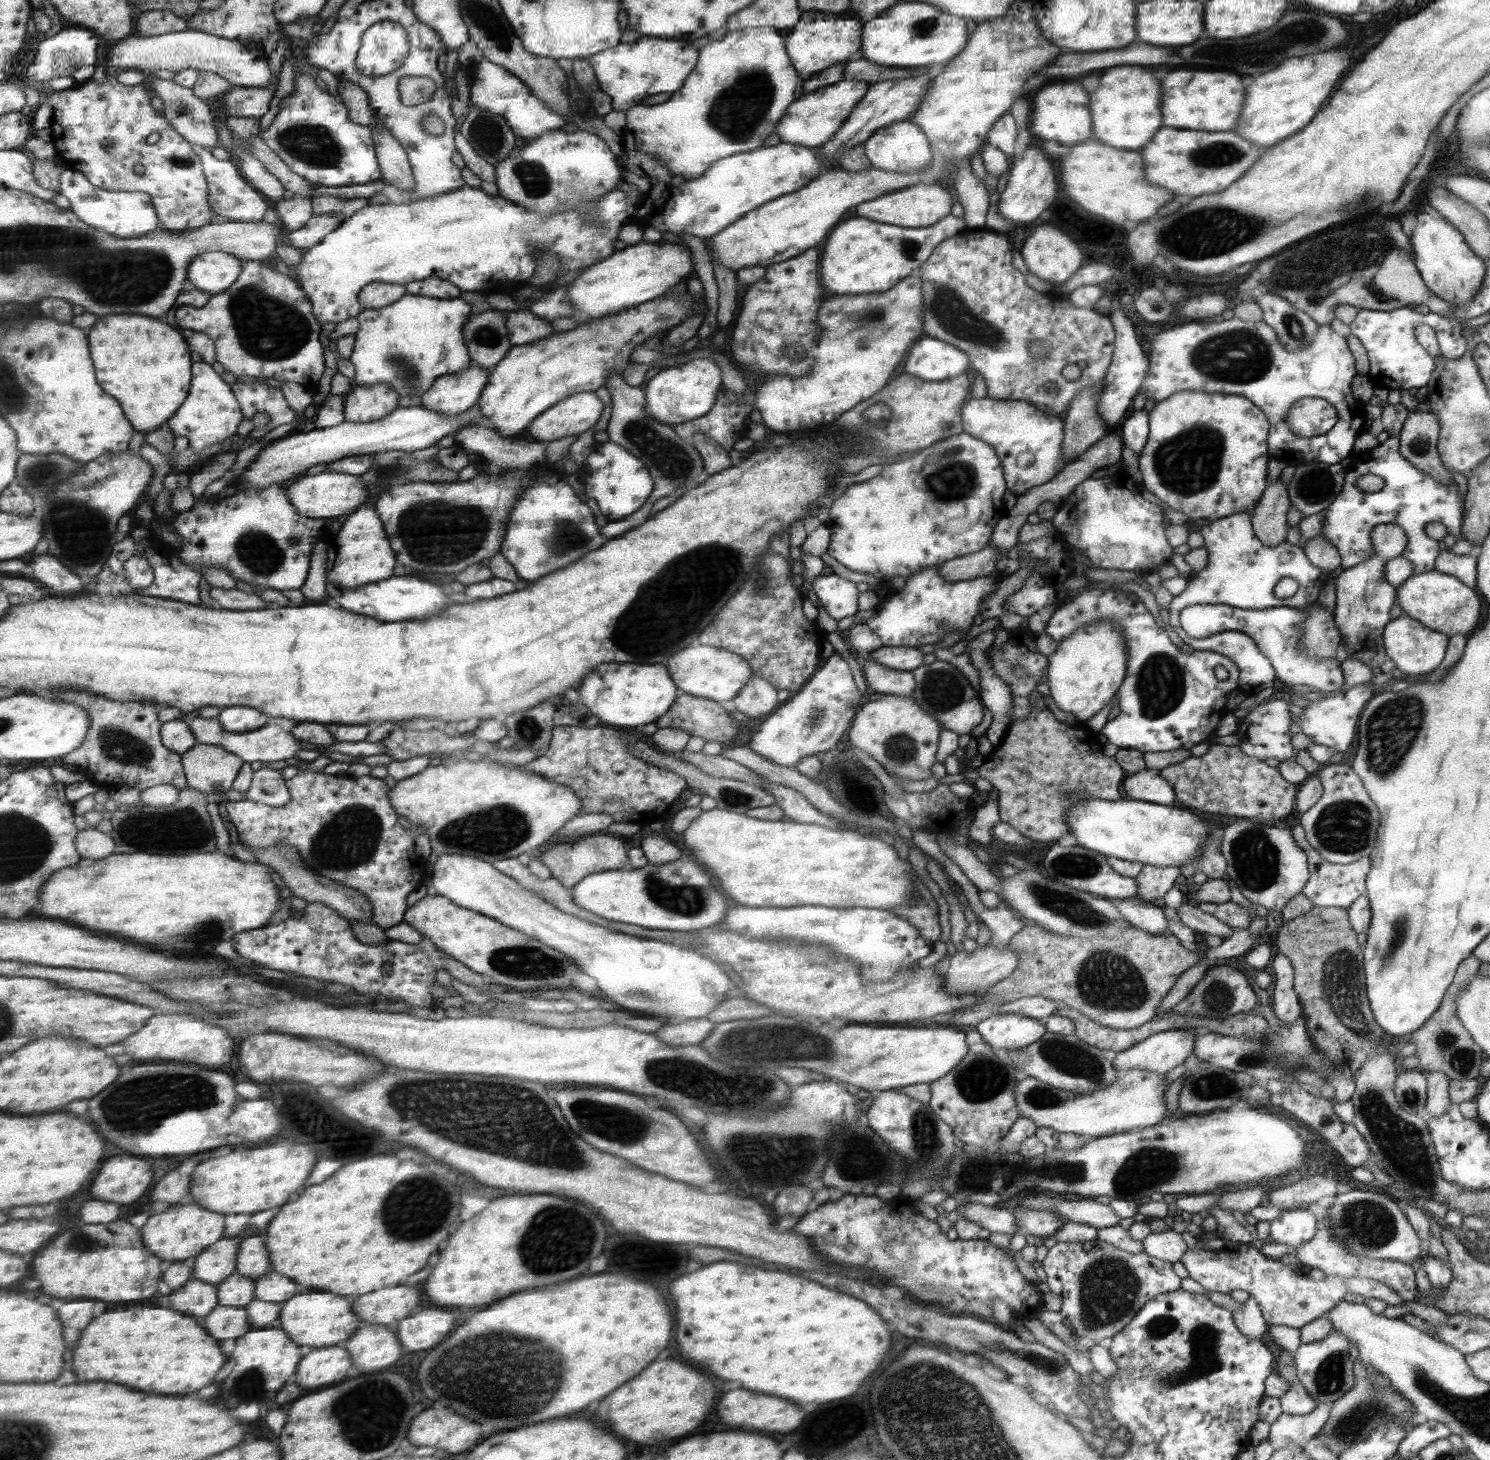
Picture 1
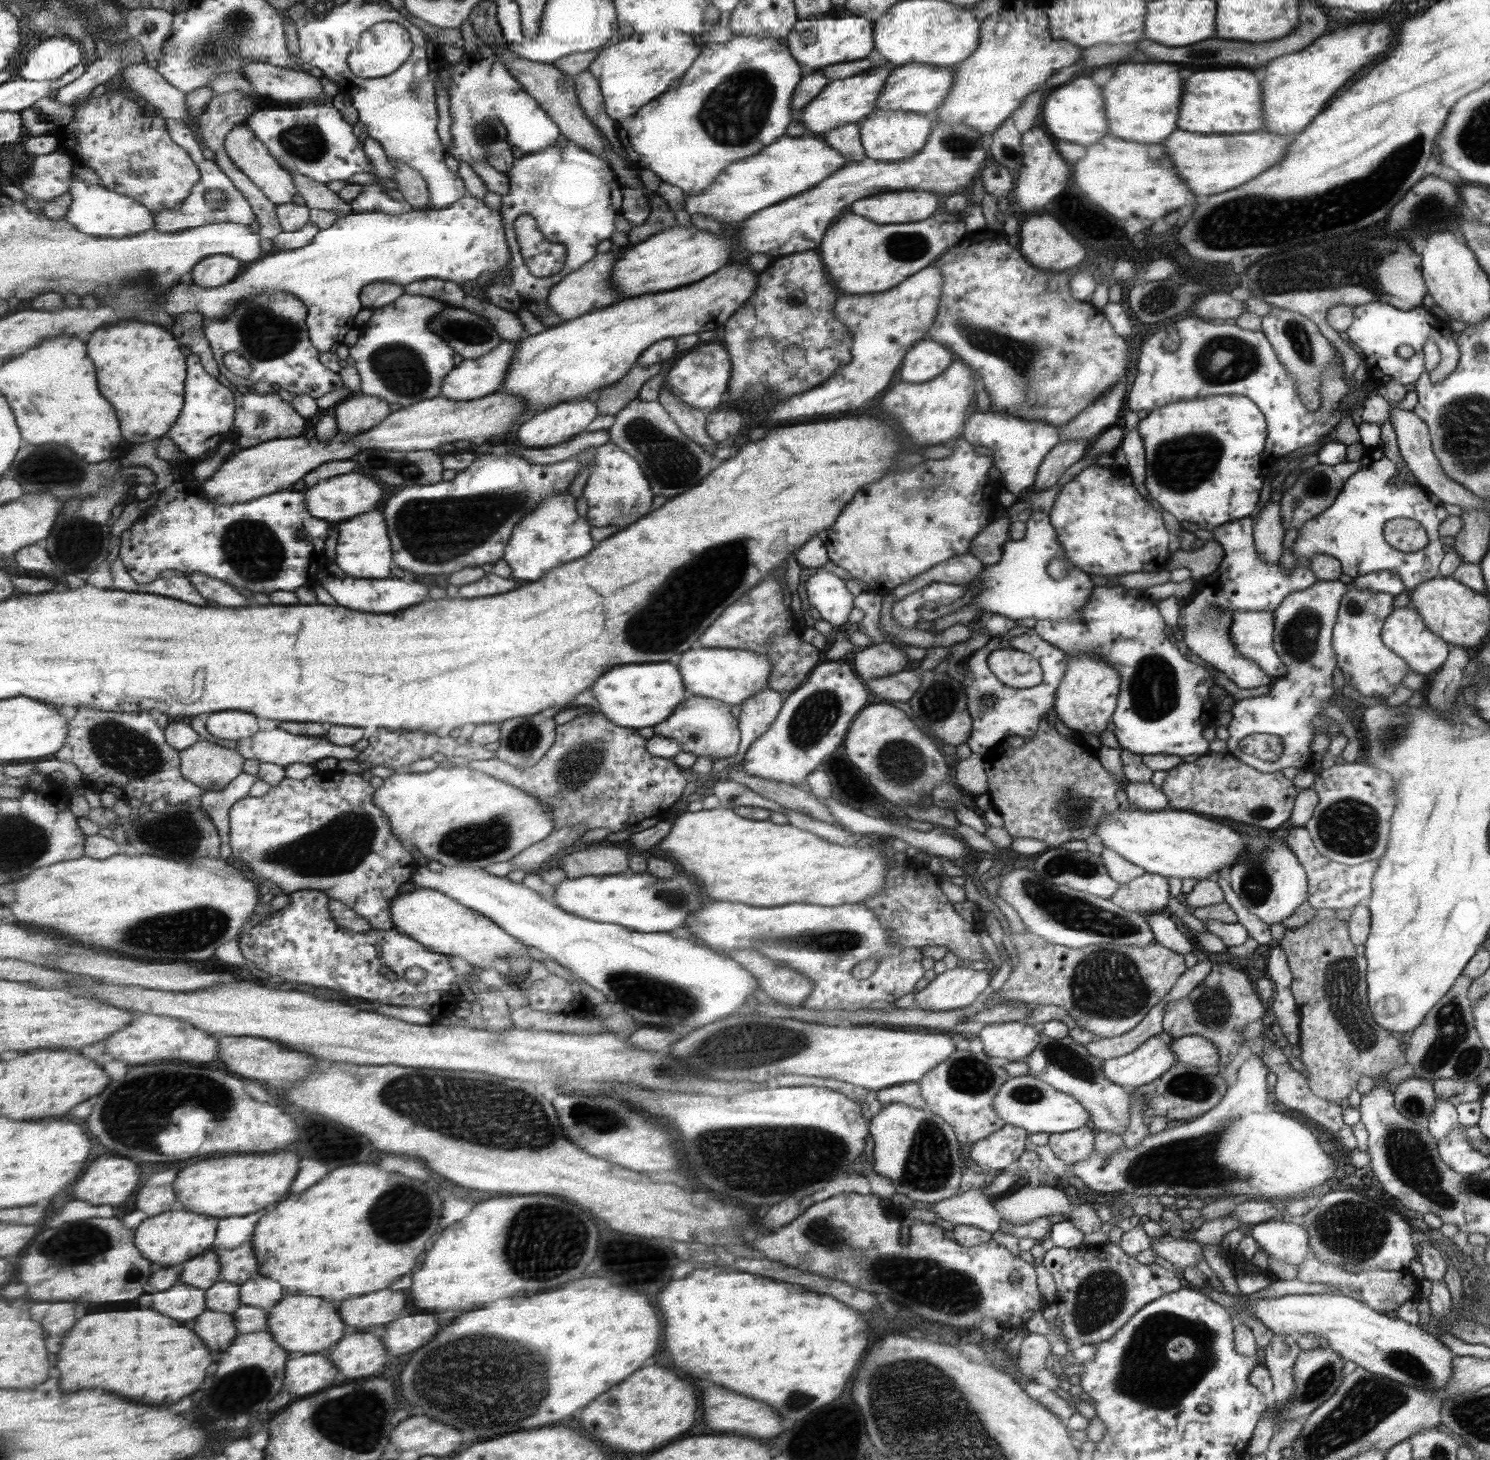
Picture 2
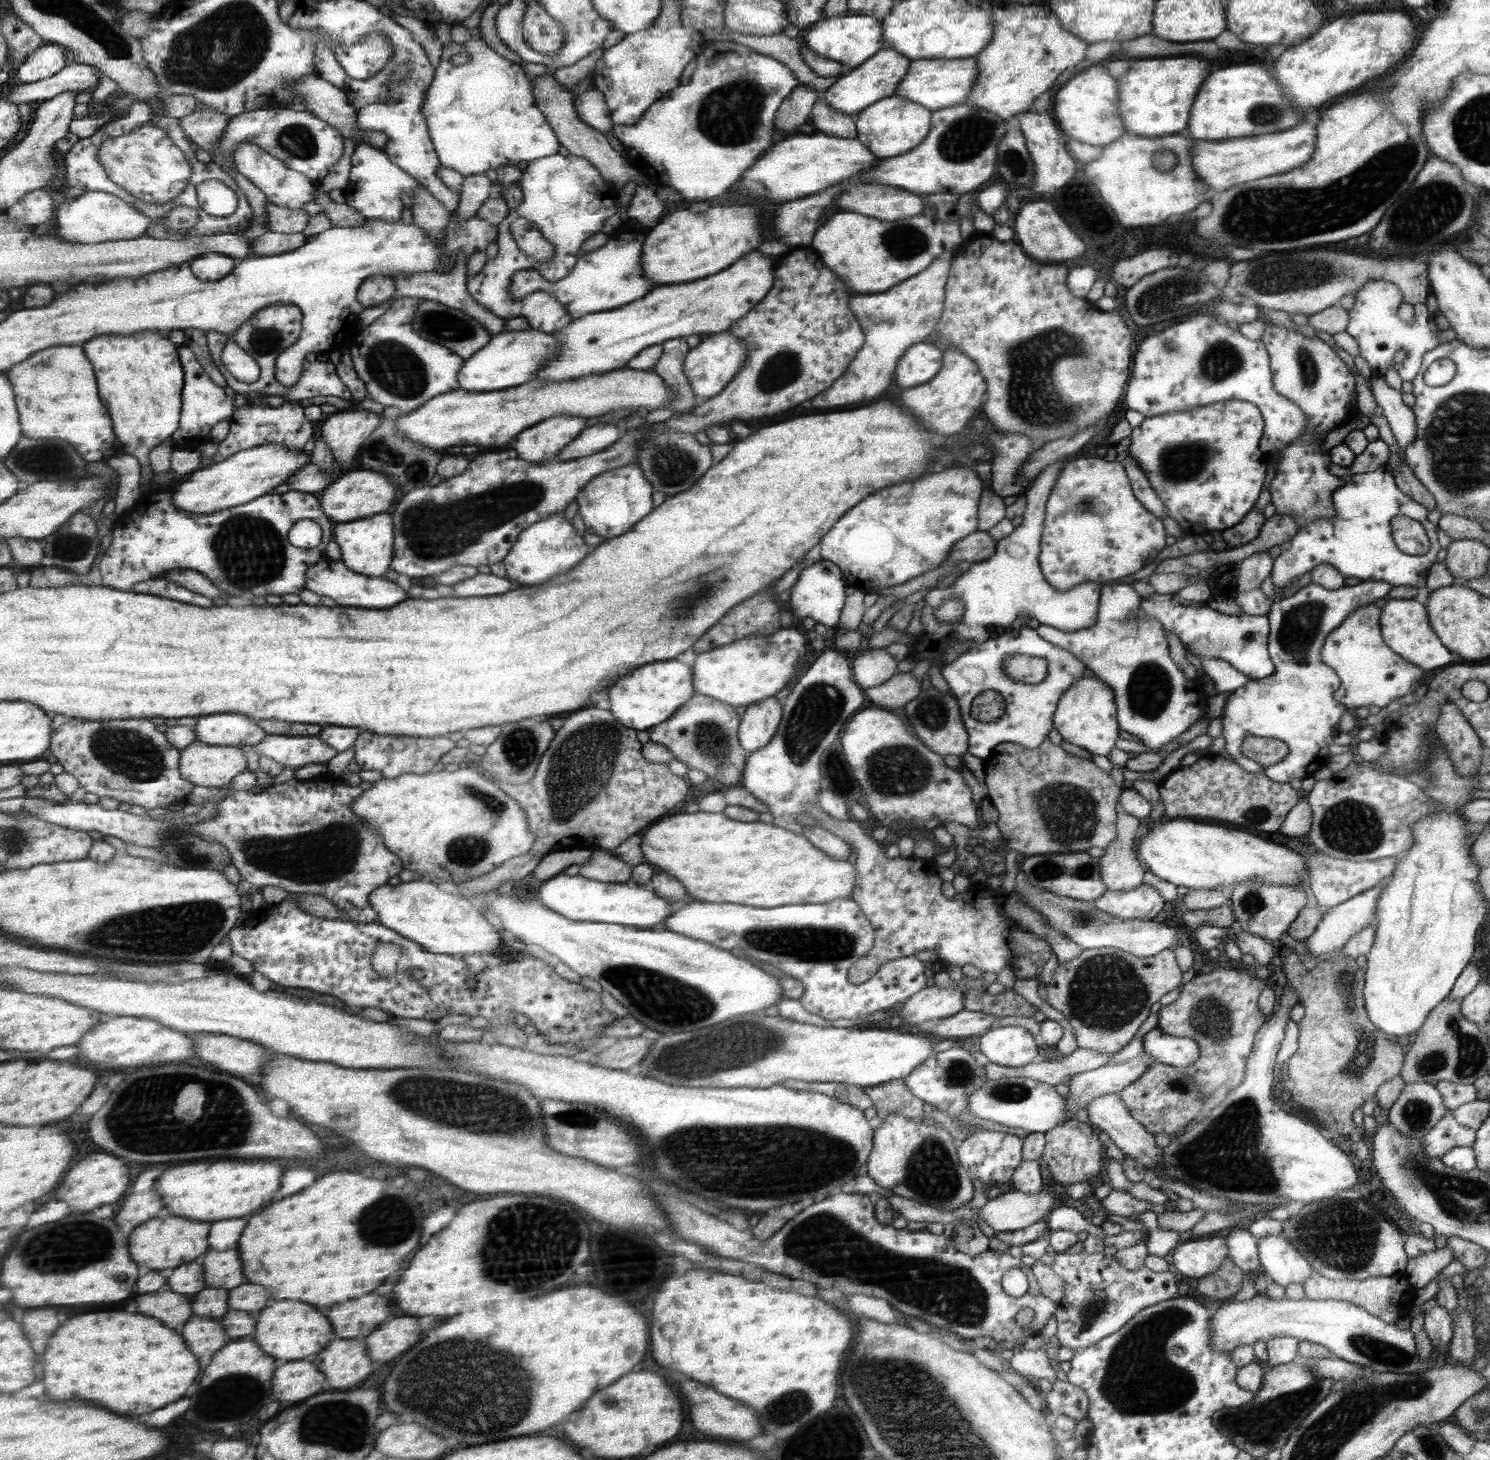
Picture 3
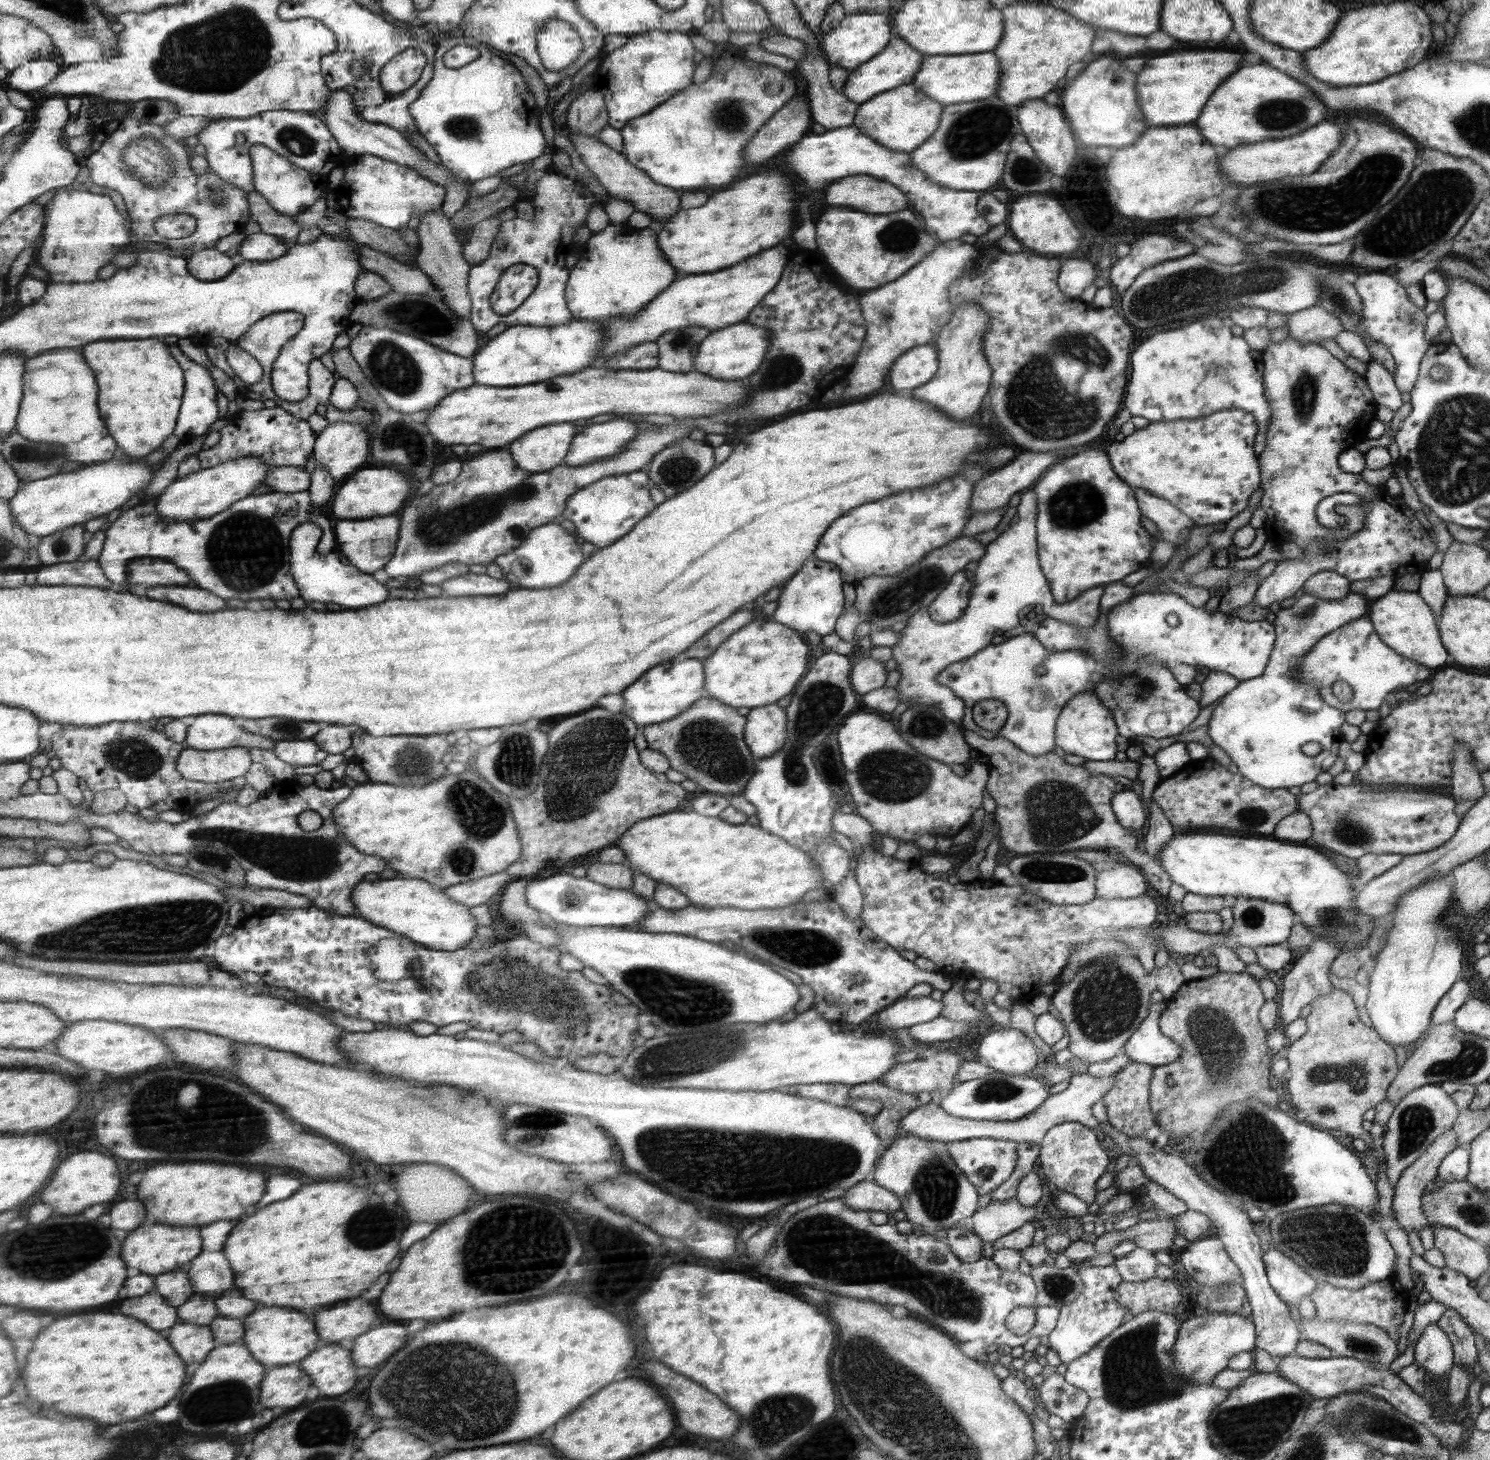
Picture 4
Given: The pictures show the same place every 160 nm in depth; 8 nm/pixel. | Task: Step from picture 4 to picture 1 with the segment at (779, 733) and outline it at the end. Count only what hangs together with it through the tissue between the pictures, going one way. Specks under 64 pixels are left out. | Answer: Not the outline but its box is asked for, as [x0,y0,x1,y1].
[732,674,777,720]

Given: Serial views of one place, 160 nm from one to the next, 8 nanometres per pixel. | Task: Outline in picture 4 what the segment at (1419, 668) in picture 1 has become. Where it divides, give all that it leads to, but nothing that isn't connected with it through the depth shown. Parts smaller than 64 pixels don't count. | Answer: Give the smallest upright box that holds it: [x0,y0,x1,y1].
[1366,588,1447,669]

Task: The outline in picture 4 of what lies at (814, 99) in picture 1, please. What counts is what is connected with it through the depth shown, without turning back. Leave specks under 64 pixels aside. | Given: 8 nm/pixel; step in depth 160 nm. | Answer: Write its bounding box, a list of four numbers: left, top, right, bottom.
[841,36,924,105]

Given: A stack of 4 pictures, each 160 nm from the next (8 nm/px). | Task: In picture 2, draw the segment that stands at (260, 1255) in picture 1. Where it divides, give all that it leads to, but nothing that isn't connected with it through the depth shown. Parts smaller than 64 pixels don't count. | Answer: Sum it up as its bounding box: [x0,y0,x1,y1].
[217,1242,259,1285]

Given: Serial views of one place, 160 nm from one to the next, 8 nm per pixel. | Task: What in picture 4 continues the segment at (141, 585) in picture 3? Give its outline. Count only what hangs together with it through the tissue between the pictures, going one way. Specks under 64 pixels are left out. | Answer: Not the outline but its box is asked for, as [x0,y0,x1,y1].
[147,586,227,612]

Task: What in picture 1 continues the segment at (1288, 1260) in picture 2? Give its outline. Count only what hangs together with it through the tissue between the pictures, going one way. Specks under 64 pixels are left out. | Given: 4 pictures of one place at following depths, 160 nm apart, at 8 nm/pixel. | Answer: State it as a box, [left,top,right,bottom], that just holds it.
[1268,1209,1316,1248]

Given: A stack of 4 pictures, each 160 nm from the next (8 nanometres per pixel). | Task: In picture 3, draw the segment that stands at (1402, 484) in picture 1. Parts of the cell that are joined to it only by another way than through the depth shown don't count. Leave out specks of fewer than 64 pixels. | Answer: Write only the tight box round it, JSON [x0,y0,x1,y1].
[1271,467,1439,590]

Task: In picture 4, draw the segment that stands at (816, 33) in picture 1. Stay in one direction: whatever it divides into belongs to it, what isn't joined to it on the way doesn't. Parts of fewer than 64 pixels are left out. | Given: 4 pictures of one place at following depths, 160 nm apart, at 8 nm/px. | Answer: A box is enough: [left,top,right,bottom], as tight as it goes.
[818,14,889,72]

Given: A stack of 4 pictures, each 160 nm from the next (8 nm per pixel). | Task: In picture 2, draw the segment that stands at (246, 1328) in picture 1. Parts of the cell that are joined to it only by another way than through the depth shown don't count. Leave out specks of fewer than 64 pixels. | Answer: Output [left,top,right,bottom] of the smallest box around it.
[195,1310,239,1352]

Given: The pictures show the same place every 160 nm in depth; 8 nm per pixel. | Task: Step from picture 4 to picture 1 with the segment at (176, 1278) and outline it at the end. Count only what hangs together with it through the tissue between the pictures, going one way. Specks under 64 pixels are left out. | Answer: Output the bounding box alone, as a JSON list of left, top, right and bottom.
[193,1238,244,1285]

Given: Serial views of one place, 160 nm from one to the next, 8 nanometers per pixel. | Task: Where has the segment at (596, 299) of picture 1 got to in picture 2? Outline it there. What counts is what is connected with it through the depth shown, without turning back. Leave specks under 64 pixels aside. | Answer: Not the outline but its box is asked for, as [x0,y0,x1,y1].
[611,226,731,300]

